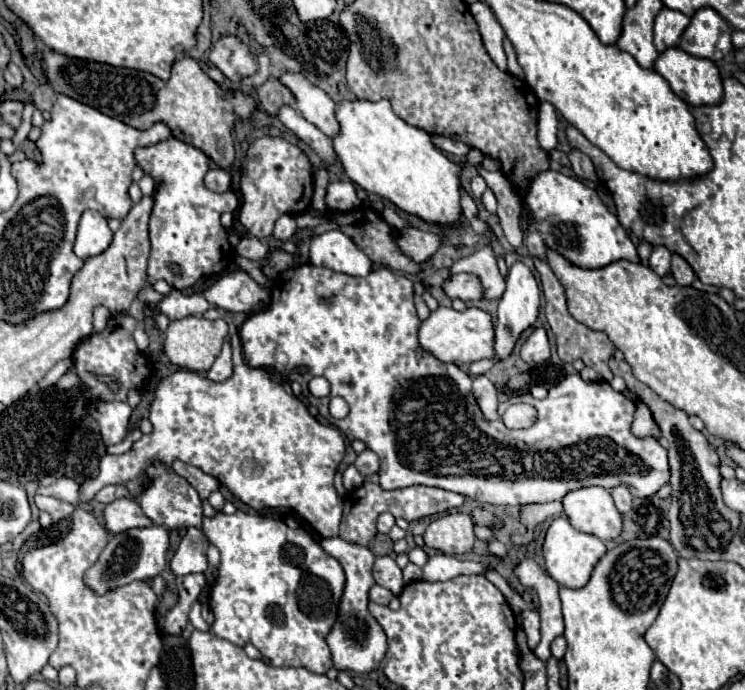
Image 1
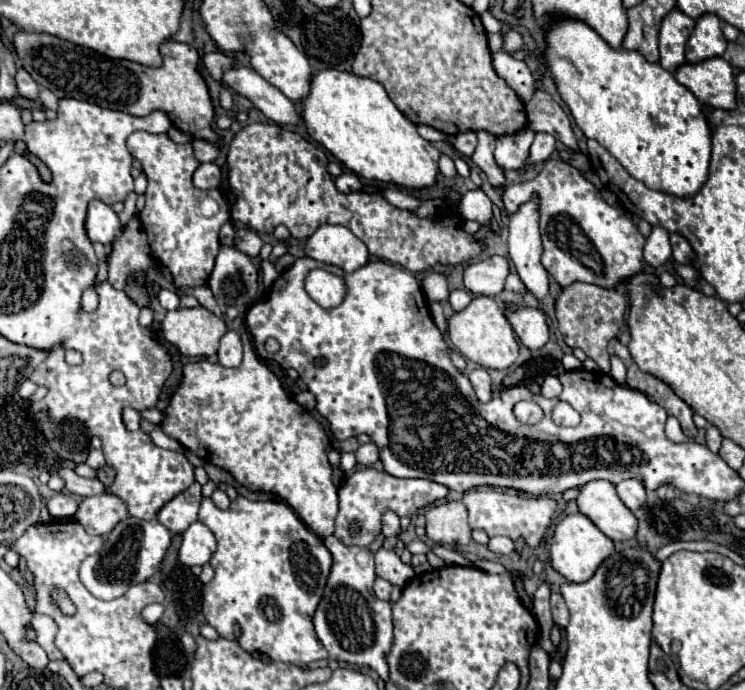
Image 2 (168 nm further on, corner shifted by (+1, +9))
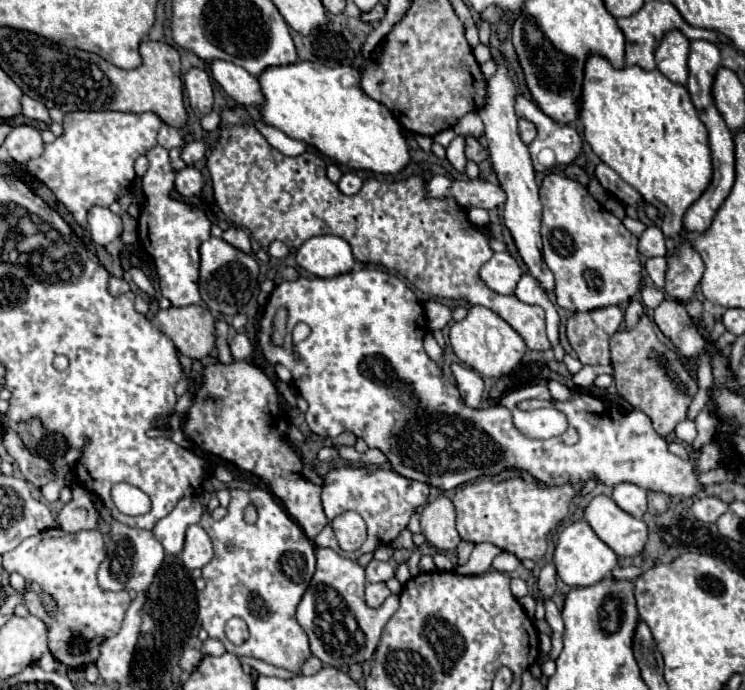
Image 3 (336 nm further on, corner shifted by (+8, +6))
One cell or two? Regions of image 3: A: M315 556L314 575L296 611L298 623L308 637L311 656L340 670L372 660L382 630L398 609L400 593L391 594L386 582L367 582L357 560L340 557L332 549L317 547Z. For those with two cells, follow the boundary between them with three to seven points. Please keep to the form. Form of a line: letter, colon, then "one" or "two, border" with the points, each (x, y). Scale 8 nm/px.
A: two, border (366, 581), (364, 584), (364, 600), (369, 606), (378, 607), (387, 599), (390, 593)

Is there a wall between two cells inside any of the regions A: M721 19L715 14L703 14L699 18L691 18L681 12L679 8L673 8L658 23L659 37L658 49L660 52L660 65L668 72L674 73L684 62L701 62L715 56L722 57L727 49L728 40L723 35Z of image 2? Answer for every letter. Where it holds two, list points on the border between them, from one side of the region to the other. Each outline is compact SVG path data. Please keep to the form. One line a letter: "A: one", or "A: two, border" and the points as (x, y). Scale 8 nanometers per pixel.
A: two, border (695, 19), (694, 27), (685, 42), (684, 58), (686, 60)

